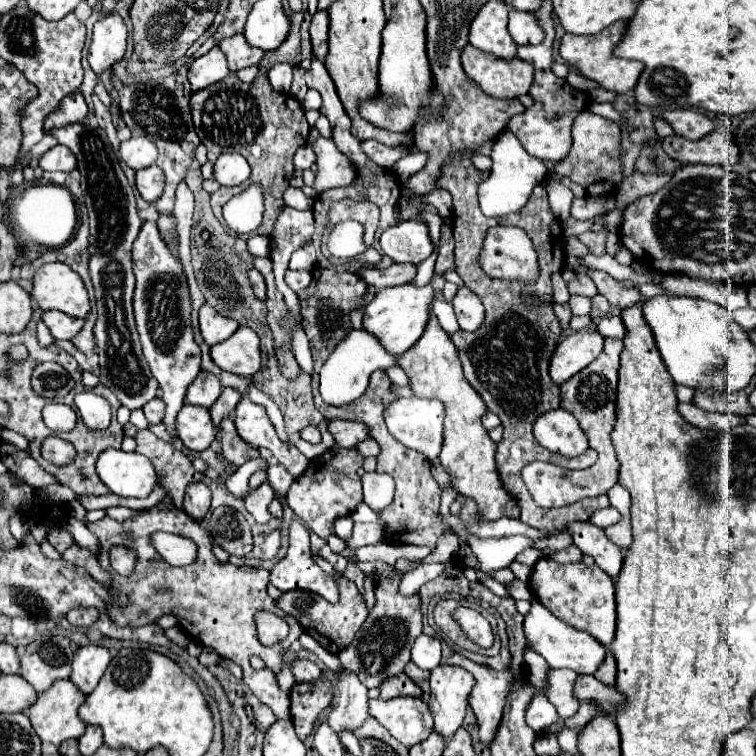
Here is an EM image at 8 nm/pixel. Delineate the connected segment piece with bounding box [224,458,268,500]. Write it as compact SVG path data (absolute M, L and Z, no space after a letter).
M254 458L250 462L246 462L244 466L240 466L232 476L224 478L224 484L226 484L226 490L234 496L234 498L240 498L244 500L248 494L250 494L250 488L248 488L248 478L252 476L254 470L262 468L262 466L268 466L264 458Z

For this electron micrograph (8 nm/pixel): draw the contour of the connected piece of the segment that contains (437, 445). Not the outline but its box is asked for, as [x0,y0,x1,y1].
[384,396,444,460]

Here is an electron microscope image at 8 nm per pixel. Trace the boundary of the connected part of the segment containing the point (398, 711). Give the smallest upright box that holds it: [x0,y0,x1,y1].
[368,698,432,746]

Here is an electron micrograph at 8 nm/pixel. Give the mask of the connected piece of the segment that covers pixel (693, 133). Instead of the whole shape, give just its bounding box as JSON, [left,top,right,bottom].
[662,110,716,140]

